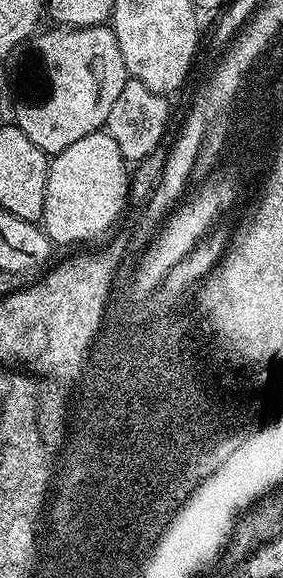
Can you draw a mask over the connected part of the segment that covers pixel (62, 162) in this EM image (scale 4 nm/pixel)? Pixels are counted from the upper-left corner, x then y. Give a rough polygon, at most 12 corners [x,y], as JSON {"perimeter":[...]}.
{"perimeter":[[102,129],[52,156],[43,230],[89,243],[126,210],[129,176]]}

